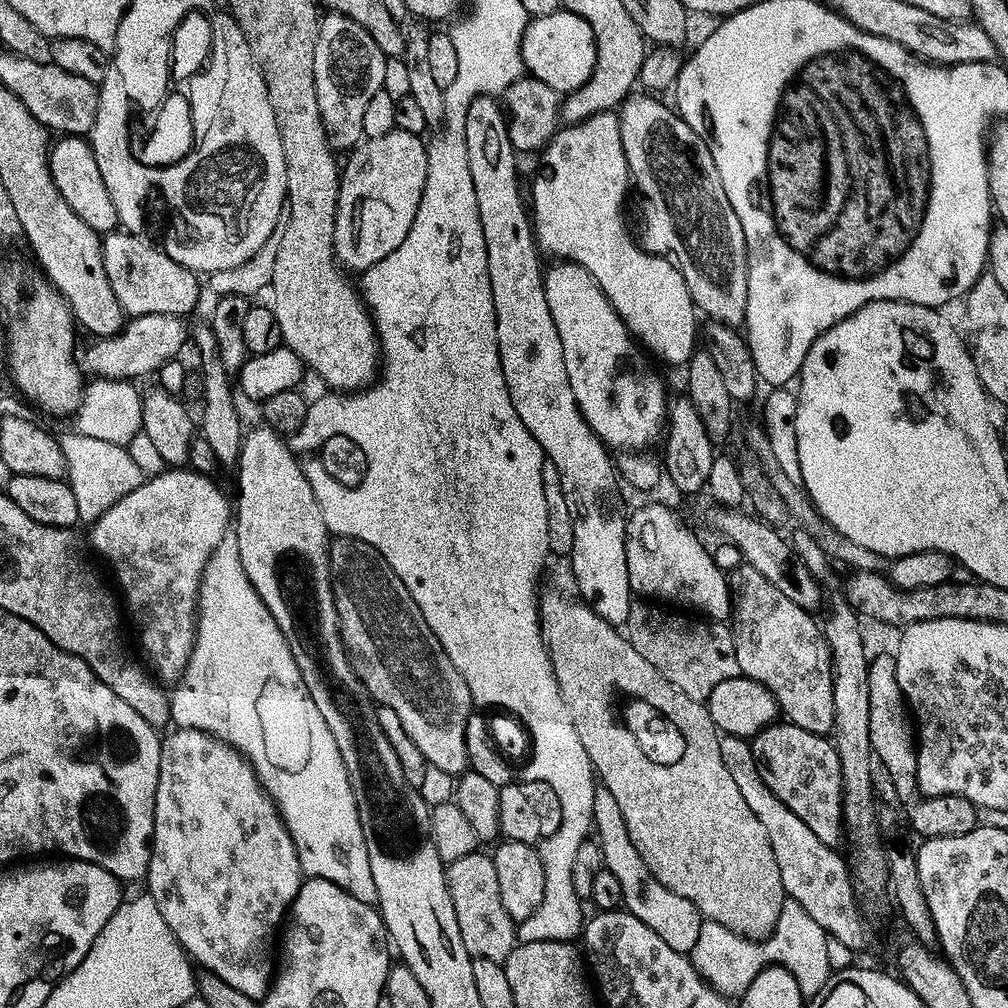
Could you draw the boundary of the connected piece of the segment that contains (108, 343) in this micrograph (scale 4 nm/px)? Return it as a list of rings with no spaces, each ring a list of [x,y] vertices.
[[[146,314],[145,316],[131,317],[115,336],[105,336],[91,341],[93,344],[85,350],[84,356],[82,352],[82,368],[85,368],[88,372],[93,372],[91,374],[93,377],[105,380],[135,381],[136,376],[150,375],[151,377],[159,371],[164,363],[177,359],[181,355],[179,352],[183,350],[184,343],[187,340],[189,343],[190,328],[188,332],[184,323],[186,323],[185,317],[175,316],[174,314]]]

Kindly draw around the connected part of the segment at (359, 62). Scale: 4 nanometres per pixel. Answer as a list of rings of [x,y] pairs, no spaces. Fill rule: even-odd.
[[[337,12],[321,17],[314,48],[315,93],[328,139],[337,149],[350,150],[363,139],[363,115],[367,103],[384,87],[382,79],[387,59],[374,38],[358,22]]]

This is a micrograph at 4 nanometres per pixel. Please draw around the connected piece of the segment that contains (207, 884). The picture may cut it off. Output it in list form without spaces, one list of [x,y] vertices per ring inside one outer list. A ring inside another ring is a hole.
[[[176,728],[169,736],[163,737],[160,746],[160,769],[158,770],[158,794],[156,795],[156,809],[154,810],[154,830],[152,831],[152,857],[148,863],[146,885],[152,895],[151,903],[160,911],[166,925],[176,935],[176,940],[184,947],[185,952],[201,969],[212,972],[222,978],[226,985],[232,986],[250,999],[259,1001],[265,994],[274,979],[274,964],[272,968],[272,947],[277,947],[278,933],[285,923],[291,909],[292,900],[298,894],[302,883],[300,859],[298,850],[284,825],[276,804],[269,796],[252,764],[237,748],[231,748],[215,736],[202,732],[198,728]]]

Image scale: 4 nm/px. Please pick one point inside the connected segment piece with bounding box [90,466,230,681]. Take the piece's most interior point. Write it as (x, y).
(158, 539)

